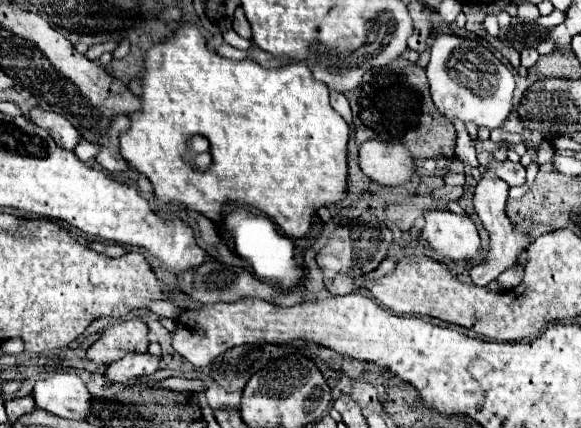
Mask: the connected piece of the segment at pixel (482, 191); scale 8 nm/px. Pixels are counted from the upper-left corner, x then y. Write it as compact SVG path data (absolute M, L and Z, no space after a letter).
M485 169L485 173L481 175L479 183L477 183L477 189L475 189L475 213L479 215L481 223L485 225L485 229L489 231L489 237L491 237L491 243L489 243L489 255L483 263L479 263L477 267L473 267L469 271L471 279L475 285L489 285L497 275L501 275L503 271L507 269L513 269L517 263L519 263L519 257L523 255L523 251L529 247L529 233L525 229L517 229L511 219L507 217L505 213L505 201L507 201L507 193L509 193L509 185L499 179L495 175L493 169Z

